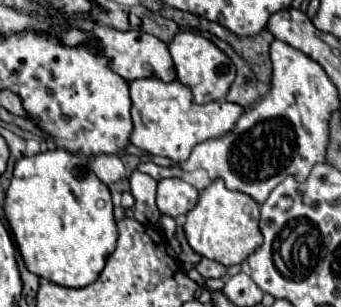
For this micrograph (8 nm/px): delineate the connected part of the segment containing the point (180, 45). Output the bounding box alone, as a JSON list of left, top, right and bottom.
[169,31,235,103]

